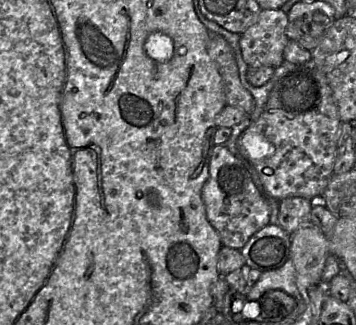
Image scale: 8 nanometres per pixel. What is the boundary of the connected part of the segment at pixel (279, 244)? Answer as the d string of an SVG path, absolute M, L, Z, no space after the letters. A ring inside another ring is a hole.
M268 224L254 233L240 252L245 266L265 272L281 267L289 258L290 235L278 224Z

